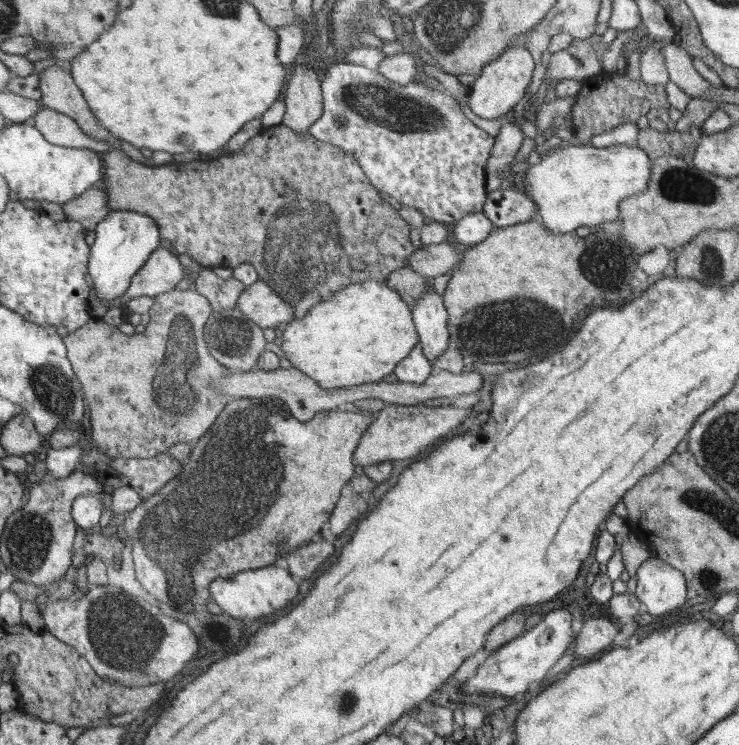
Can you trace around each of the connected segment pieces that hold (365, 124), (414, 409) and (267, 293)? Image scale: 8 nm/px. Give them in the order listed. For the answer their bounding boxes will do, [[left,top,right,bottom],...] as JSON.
[[308,59,495,223],[354,403,478,467],[237,280,293,329]]

